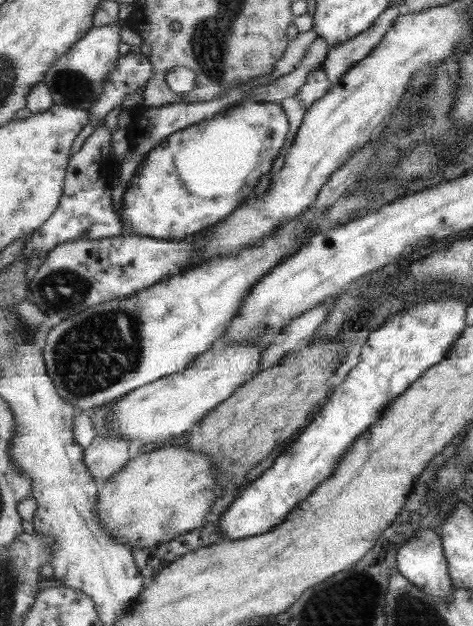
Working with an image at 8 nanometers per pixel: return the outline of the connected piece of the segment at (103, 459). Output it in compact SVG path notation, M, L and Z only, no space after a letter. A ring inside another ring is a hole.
M113 404L98 408L91 412L92 420L97 426L97 437L94 442L84 448L84 462L88 467L89 473L96 480L110 479L116 473L119 473L129 463L130 447L129 440L113 434L107 428L107 422L110 420L110 408Z

